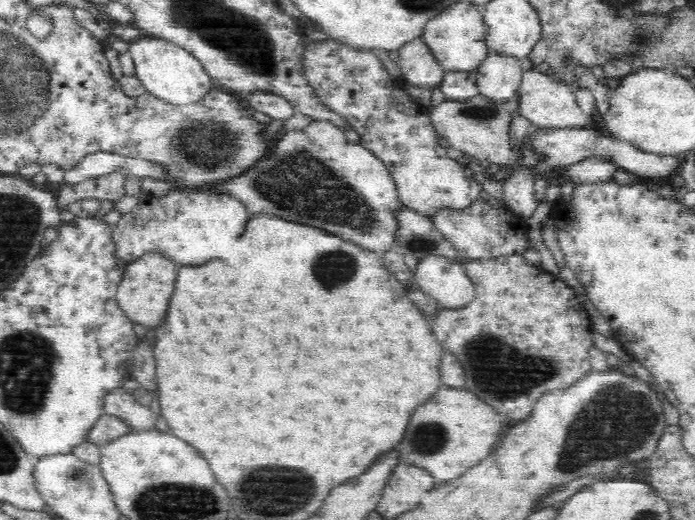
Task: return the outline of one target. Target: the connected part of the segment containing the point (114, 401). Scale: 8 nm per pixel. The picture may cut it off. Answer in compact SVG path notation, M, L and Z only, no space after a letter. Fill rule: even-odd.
M124 387L111 388L104 396L104 413L125 420L134 430L150 430L161 424L159 416L146 406L140 405Z

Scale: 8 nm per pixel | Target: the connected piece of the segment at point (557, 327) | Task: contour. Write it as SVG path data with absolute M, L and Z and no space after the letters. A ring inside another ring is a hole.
M522 254L467 260L462 265L474 287L474 298L458 310L438 308L430 319L432 332L464 368L464 390L484 400L494 411L506 414L510 422L526 420L526 414L530 414L534 400L542 392L564 388L588 370L588 350L594 344L589 315L574 289L540 266L529 263Z

